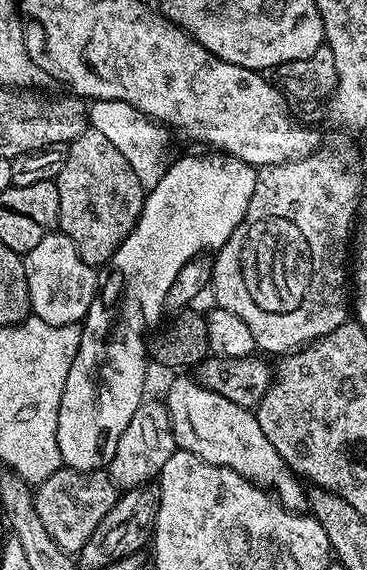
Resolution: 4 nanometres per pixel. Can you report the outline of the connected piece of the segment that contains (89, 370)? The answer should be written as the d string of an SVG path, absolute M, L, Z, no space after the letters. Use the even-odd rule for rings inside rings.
M220 152L205 153L209 154L189 154L186 158L179 159L178 162L172 163L170 161L166 165L165 175L162 176L162 179L159 180L153 190L146 193L145 203L143 204L141 215L135 224L135 228L126 236L123 244L119 244L119 248L109 257L109 261L103 267L103 273L99 278L100 285L97 287L97 295L81 326L79 348L75 352L75 360L71 360L71 372L67 372L67 384L63 384L63 396L59 400L57 443L59 444L62 463L68 469L92 472L94 470L105 470L111 464L111 460L119 448L119 440L123 436L123 431L127 429L127 424L131 424L131 416L135 416L135 412L140 408L143 399L146 397L145 358L147 362L147 342L145 346L145 333L148 332L149 326L155 325L160 320L161 314L163 315L167 288L171 288L171 283L175 280L175 276L179 276L179 268L183 268L183 264L187 264L192 258L205 256L210 252L216 252L220 250L223 244L227 244L227 240L235 232L235 228L239 228L243 216L247 216L247 204L251 204L251 196L255 192L258 167L247 164L230 154Z

